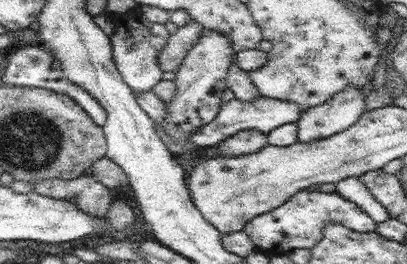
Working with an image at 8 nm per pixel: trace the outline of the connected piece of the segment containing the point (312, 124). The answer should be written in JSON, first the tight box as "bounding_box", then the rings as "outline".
{"bounding_box":[297,87,365,143],"outline":[[[345,87],[329,101],[301,111],[297,125],[297,143],[313,143],[327,139],[353,127],[365,111],[365,97],[359,87]]]}

